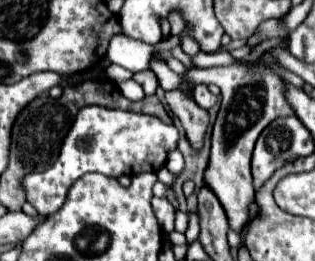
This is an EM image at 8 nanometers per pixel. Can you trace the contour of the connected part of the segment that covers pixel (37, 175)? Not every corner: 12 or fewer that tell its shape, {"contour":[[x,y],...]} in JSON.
{"contour":[[85,106],[57,162],[23,178],[41,216],[79,176],[157,172],[177,128]]}

